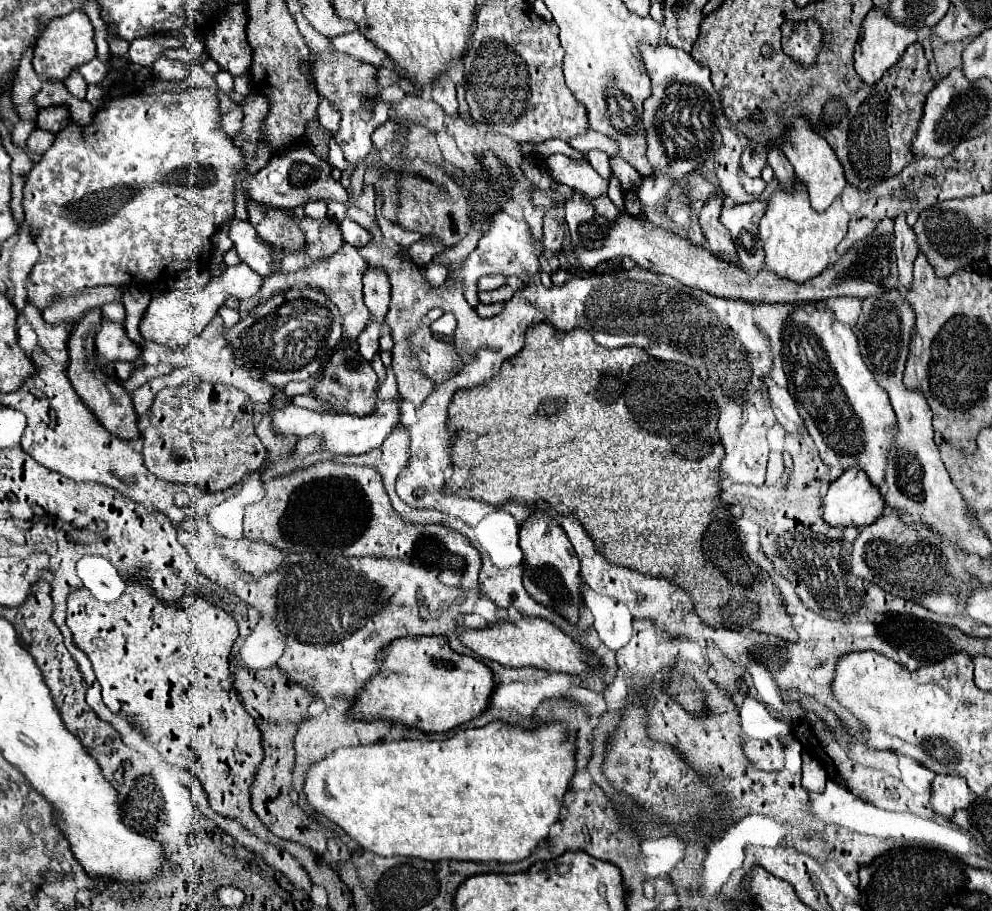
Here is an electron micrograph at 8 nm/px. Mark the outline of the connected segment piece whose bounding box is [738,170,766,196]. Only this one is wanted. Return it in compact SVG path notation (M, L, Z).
M740 170L738 174L740 174L740 182L742 182L742 186L744 186L744 190L746 190L748 194L758 196L758 194L764 192L766 182L764 182L762 178L746 178L746 174L742 174L742 170Z

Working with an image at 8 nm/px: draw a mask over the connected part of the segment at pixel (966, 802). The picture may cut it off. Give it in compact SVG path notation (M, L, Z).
M938 774L932 782L932 800L930 806L936 814L950 818L956 810L970 806L974 802L974 794L970 792L968 784L960 776L942 776Z

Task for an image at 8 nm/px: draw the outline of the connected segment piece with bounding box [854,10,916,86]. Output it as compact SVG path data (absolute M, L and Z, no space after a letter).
M870 10L862 22L862 34L856 42L856 50L854 50L854 68L860 74L860 78L874 86L884 72L890 70L890 66L894 66L900 56L906 52L906 48L910 44L916 42L916 32L914 30L904 30L904 26L898 26L894 22L890 22L890 18L886 18L884 12L880 10Z

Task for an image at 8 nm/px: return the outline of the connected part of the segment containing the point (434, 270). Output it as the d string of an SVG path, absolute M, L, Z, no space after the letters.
M430 262L426 270L426 279L433 286L442 285L448 277L448 270L439 264Z

